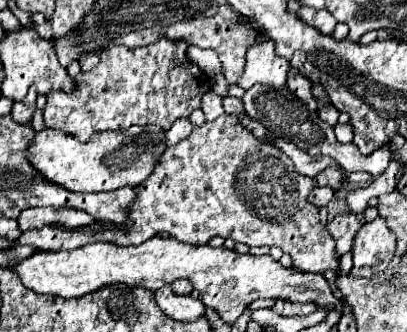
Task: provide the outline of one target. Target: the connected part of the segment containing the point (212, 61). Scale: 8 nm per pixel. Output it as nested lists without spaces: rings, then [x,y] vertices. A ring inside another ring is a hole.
[[[191,45],[191,47],[187,49],[187,57],[189,57],[189,61],[193,61],[203,73],[211,73],[211,75],[223,73],[223,67],[221,67],[221,61],[219,61],[217,53],[213,53],[213,51],[209,51],[209,49],[201,49],[201,47]]]

